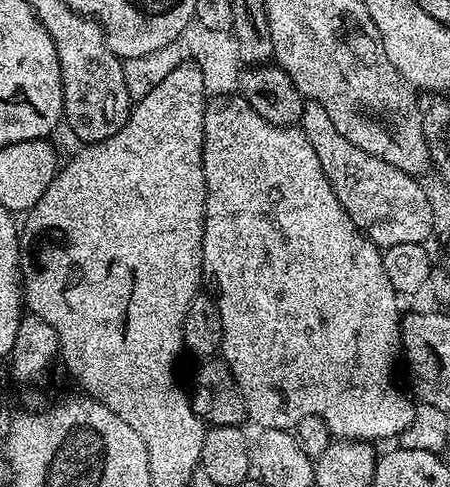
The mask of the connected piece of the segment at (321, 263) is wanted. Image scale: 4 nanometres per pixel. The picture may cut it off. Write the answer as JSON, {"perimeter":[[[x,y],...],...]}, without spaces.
{"perimeter":[[[241,94],[215,95],[207,102],[206,112],[204,113],[204,149],[202,150],[202,160],[204,161],[204,181],[206,182],[206,228],[204,229],[204,241],[202,242],[202,273],[207,284],[214,283],[212,295],[220,309],[220,321],[222,322],[222,349],[220,355],[230,367],[229,378],[232,380],[234,386],[237,387],[238,396],[242,398],[242,403],[246,406],[249,422],[259,423],[257,426],[262,429],[290,431],[297,428],[298,423],[304,421],[304,417],[320,417],[324,421],[324,425],[328,425],[331,436],[338,439],[375,441],[374,439],[390,439],[393,435],[394,438],[401,436],[402,431],[408,429],[408,425],[412,423],[415,404],[413,402],[410,403],[409,397],[402,395],[401,389],[394,384],[394,366],[400,363],[400,356],[403,354],[403,316],[401,314],[398,315],[400,296],[397,291],[392,289],[392,281],[388,281],[388,273],[384,273],[382,251],[366,234],[360,229],[356,229],[352,217],[348,217],[348,213],[344,213],[344,205],[340,205],[340,201],[336,201],[336,193],[332,193],[332,185],[328,185],[328,177],[324,177],[324,168],[320,165],[320,157],[316,157],[316,152],[313,151],[312,145],[308,145],[308,137],[304,137],[301,126],[277,127],[268,121],[264,121],[264,117],[260,117],[260,113],[256,113],[256,109],[252,109],[252,105],[248,105],[248,101],[242,98]]]}

